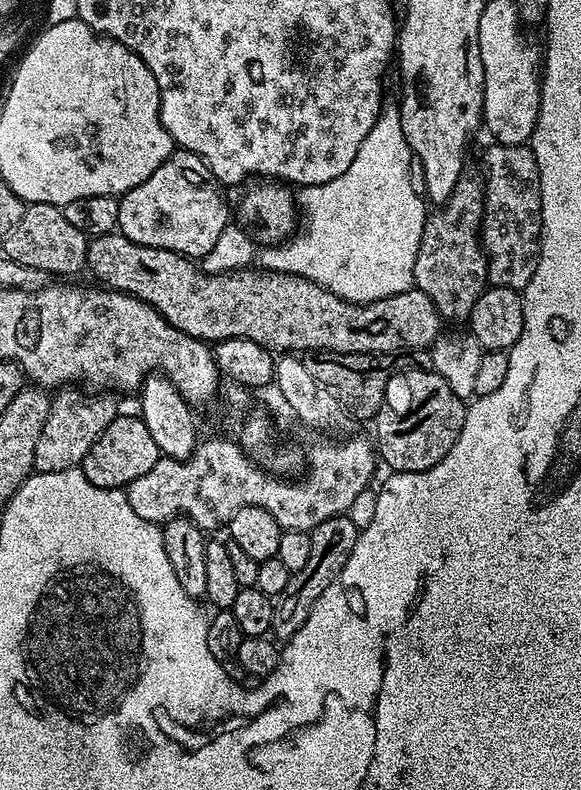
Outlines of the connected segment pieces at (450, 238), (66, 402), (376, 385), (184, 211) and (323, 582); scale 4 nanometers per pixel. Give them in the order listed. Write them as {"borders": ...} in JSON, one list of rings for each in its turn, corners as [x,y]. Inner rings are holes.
{"borders":[[[[479,175],[461,176],[448,201],[435,211],[429,215],[422,234],[422,246],[418,246],[418,259],[414,262],[414,285],[422,290],[422,294],[426,294],[426,298],[430,298],[430,302],[434,302],[445,321],[467,321],[474,310],[474,302],[478,302],[485,288],[489,287],[488,255],[484,253],[484,241],[480,239],[480,227],[484,221],[483,179]]],[[[64,386],[52,396],[52,409],[46,418],[46,423],[42,426],[38,446],[34,446],[36,472],[61,472],[80,468],[86,454],[90,454],[90,446],[94,446],[102,430],[106,430],[106,426],[114,422],[118,414],[115,395],[104,390],[96,390],[91,393],[93,396],[87,396],[79,390],[84,391],[76,386]]],[[[313,350],[303,353],[302,359],[306,370],[310,370],[313,378],[318,378],[326,390],[336,396],[340,407],[349,417],[357,416],[360,420],[371,421],[380,412],[386,394],[388,377],[387,359],[366,352],[322,352]]],[[[183,150],[173,151],[172,155],[166,158],[166,162],[162,162],[158,170],[154,170],[154,174],[146,178],[146,182],[138,182],[138,186],[134,186],[119,197],[118,231],[126,238],[130,238],[130,242],[138,242],[142,246],[170,250],[189,258],[202,258],[210,254],[218,234],[222,234],[222,230],[230,222],[228,204],[224,201],[223,191],[225,192],[225,189],[220,181],[201,156]]],[[[348,514],[326,518],[326,522],[312,529],[310,562],[306,562],[304,569],[292,573],[290,582],[286,582],[286,590],[278,597],[272,619],[272,632],[277,641],[286,642],[301,628],[316,599],[324,593],[326,586],[330,586],[330,582],[334,582],[334,578],[338,578],[340,571],[346,566],[346,558],[350,558],[358,535],[358,524],[352,518]]]]}

